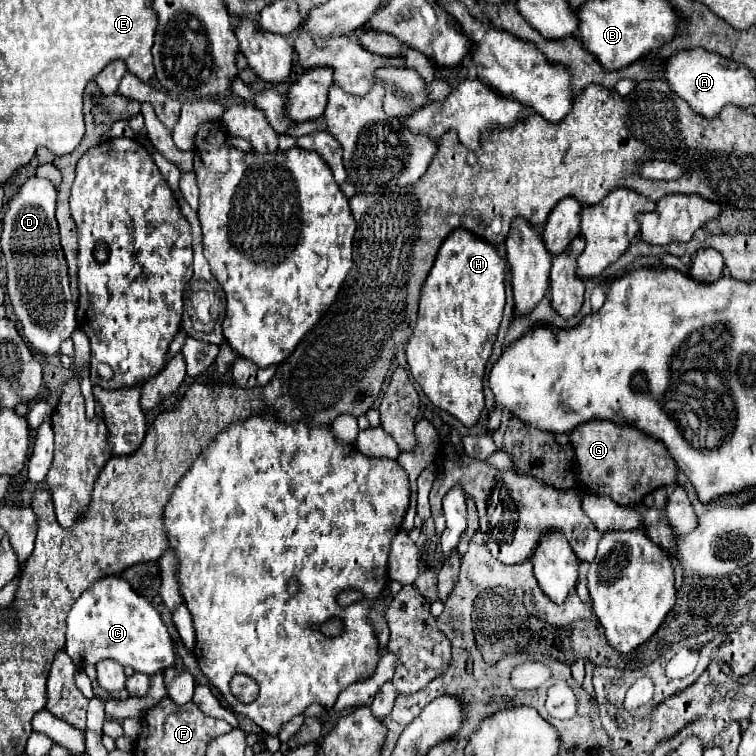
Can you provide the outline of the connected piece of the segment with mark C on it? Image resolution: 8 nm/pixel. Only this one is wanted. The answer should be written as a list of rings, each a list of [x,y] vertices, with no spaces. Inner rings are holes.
[[[106,576],[90,586],[74,602],[66,624],[64,652],[78,668],[112,658],[122,666],[132,666],[136,672],[150,676],[174,664],[172,638],[160,620],[160,614],[146,598],[138,596],[130,584],[118,576]]]

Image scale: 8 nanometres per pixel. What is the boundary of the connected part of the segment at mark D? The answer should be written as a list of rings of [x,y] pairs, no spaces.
[[[28,178],[22,190],[10,200],[2,228],[2,256],[6,260],[6,290],[10,302],[28,342],[50,356],[58,354],[62,340],[66,340],[76,328],[76,306],[70,298],[68,264],[60,246],[54,210],[56,188],[44,178]]]

